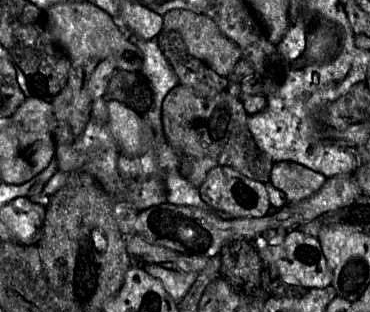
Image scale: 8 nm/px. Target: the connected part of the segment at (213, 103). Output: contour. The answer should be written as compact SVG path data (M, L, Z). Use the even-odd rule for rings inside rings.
M180 83L173 87L162 104L162 125L165 138L179 159L181 176L199 188L209 170L216 166L229 166L253 180L263 183L269 181L274 162L258 147L247 126L247 118L241 99L230 95L226 90L212 98L203 98Z

